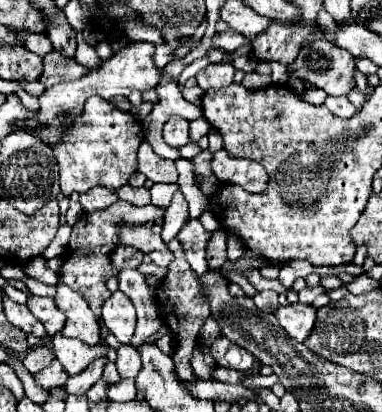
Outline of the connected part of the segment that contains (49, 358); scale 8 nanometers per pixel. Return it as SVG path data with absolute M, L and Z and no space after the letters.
M36 345L30 347L30 351L24 357L24 366L30 373L35 374L42 371L44 367L48 367L54 361L54 353L48 345Z

